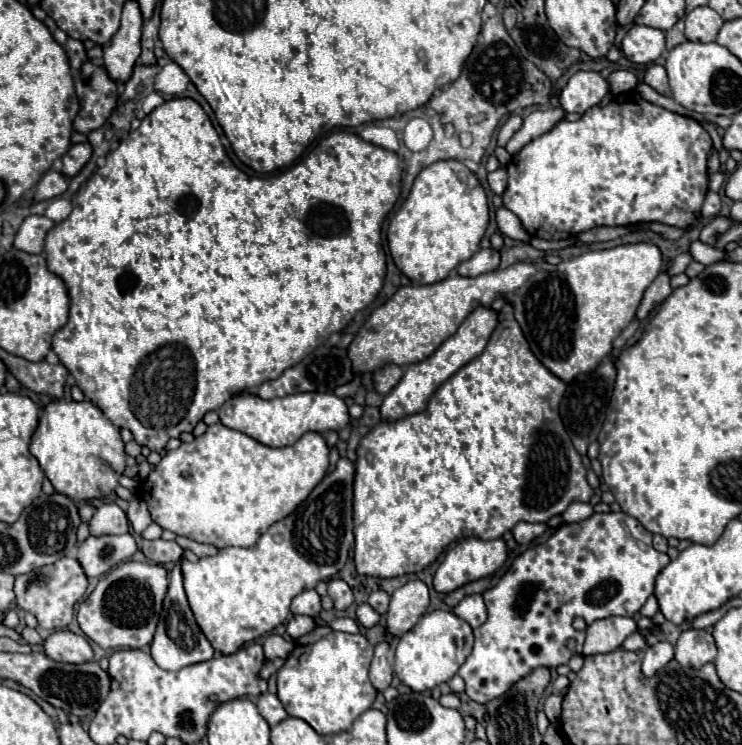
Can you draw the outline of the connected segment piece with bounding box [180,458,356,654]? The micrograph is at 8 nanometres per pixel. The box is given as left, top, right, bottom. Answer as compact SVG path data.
M340 458L336 468L322 478L322 482L308 494L308 498L286 518L272 524L260 540L250 548L222 548L214 556L198 558L196 562L182 560L184 590L194 612L200 630L206 634L216 652L234 654L240 646L260 638L288 618L288 608L294 596L304 590L316 588L320 580L336 576L354 546L354 524L352 524L352 484L354 484L354 462Z

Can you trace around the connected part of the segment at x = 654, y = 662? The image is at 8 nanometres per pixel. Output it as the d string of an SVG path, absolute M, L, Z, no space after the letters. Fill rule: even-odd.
M658 642L654 646L650 646L644 654L642 654L642 674L646 678L654 676L660 668L664 668L670 660L674 658L674 646L670 642Z

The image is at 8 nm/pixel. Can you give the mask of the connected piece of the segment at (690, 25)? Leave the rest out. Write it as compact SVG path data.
M698 6L686 14L686 38L692 42L714 42L724 20L710 6Z

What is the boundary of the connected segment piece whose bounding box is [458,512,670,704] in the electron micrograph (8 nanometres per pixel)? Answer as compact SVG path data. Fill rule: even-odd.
M624 512L594 514L588 520L582 520L580 526L578 522L562 524L560 530L546 542L518 556L500 582L482 594L488 608L488 618L474 630L472 652L458 670L466 682L466 694L474 702L486 704L488 700L508 692L520 676L526 676L536 666L552 668L568 664L574 654L582 654L584 644L584 630L574 630L572 620L580 616L586 624L592 624L604 616L634 616L654 592L656 576L668 562L670 558L666 554L652 548L650 532L646 532L638 520ZM568 638L576 640L576 650L566 648Z

